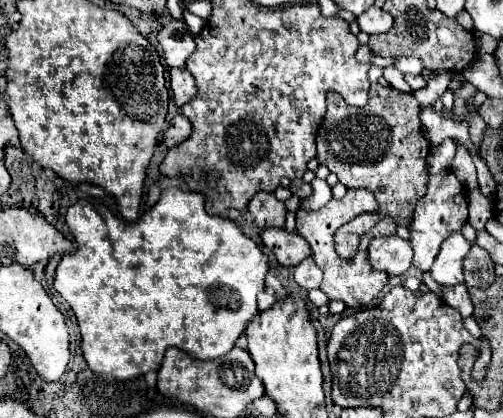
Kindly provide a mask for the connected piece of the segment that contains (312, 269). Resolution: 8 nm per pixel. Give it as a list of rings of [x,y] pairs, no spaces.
[[[304,259],[300,265],[294,267],[294,281],[304,287],[304,289],[318,289],[320,281],[322,281],[322,273],[320,267],[314,263],[314,259]]]

